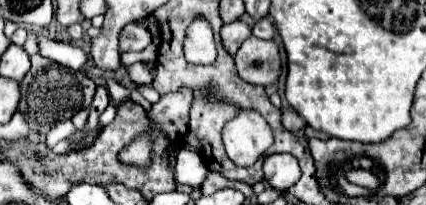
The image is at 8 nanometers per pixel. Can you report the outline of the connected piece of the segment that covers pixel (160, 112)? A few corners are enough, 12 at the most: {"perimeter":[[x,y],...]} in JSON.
{"perimeter":[[181,88],[161,96],[151,108],[153,118],[181,144],[189,128],[193,90]]}

